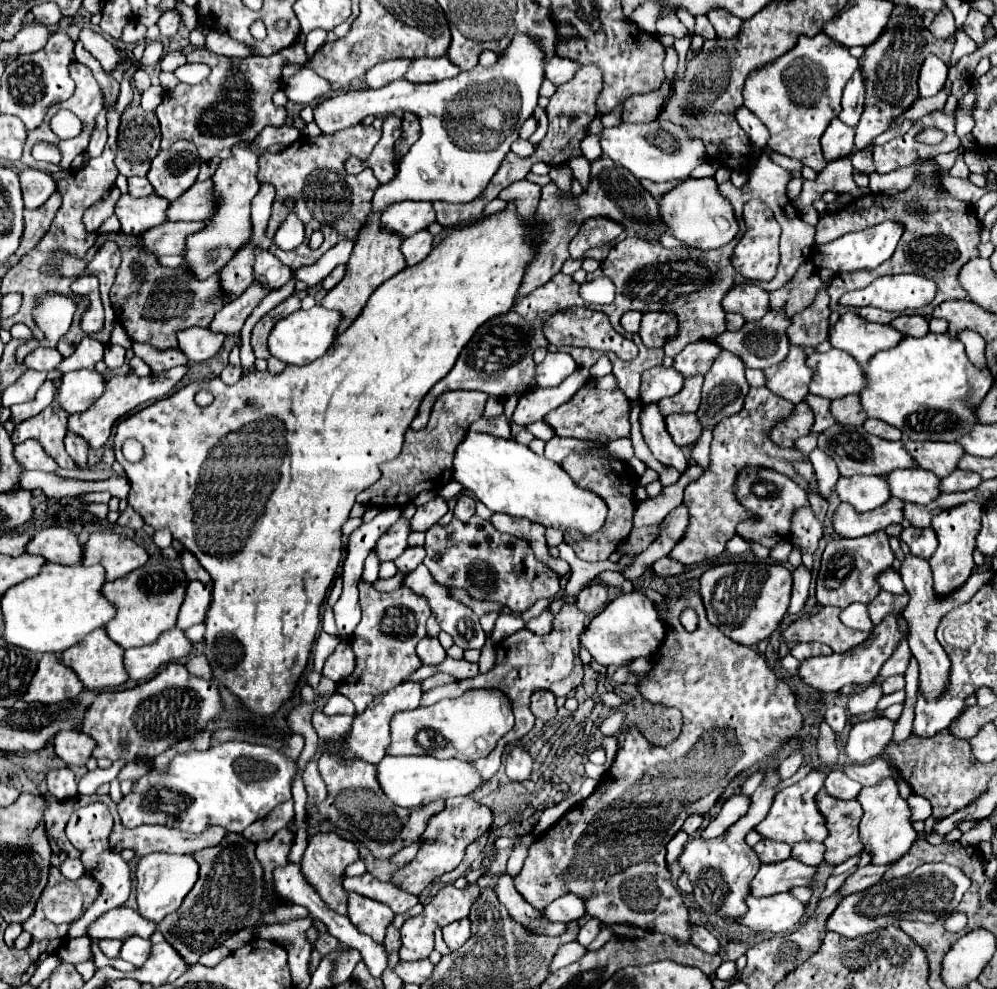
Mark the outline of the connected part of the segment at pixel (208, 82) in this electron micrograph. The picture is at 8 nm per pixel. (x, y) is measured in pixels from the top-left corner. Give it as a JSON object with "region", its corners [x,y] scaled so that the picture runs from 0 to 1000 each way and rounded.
{"region":[[[305,40],[295,44],[291,51],[283,51],[269,59],[249,57],[249,59],[227,59],[219,55],[205,55],[195,51],[189,55],[189,63],[207,63],[213,73],[199,87],[179,85],[175,93],[166,93],[160,107],[156,109],[162,146],[166,152],[177,142],[193,142],[203,160],[213,160],[223,150],[231,150],[243,142],[255,142],[267,127],[283,127],[287,121],[287,109],[273,105],[273,95],[279,91],[281,73],[285,65],[305,65],[309,63]]]}

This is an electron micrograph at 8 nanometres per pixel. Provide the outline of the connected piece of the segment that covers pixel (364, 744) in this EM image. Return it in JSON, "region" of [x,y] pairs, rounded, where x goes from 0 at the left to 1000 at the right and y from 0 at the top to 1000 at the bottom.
{"region":[[[405,690],[395,698],[389,698],[387,702],[381,702],[379,706],[375,706],[375,710],[365,718],[365,722],[359,722],[353,732],[353,740],[345,750],[345,754],[349,756],[349,764],[357,764],[371,772],[379,772],[387,764],[387,758],[391,754],[391,726],[397,720],[419,716],[421,704],[423,704],[421,690]]]}

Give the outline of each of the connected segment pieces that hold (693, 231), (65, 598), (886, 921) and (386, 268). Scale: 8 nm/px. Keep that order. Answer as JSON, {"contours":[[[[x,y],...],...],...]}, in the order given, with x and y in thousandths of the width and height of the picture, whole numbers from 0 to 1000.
{"contours":[[[[690,180],[680,188],[676,188],[674,192],[666,194],[660,202],[660,208],[662,208],[662,220],[672,233],[672,237],[696,251],[704,253],[722,251],[730,247],[740,235],[740,224],[736,220],[734,208],[720,196],[716,180],[702,180],[702,182]]],[[[46,570],[38,582],[12,593],[2,603],[6,649],[32,659],[60,661],[62,657],[68,657],[86,645],[86,641],[106,633],[106,629],[114,625],[114,613],[102,605],[104,590],[106,576],[102,576],[102,572]]],[[[925,874],[917,882],[883,892],[867,902],[853,904],[845,908],[837,924],[830,928],[828,938],[837,940],[849,948],[861,948],[875,942],[881,942],[893,934],[907,932],[907,930],[921,930],[921,932],[941,932],[949,930],[959,922],[967,902],[973,896],[973,888],[967,882],[953,874]]],[[[371,214],[367,226],[361,231],[361,237],[357,241],[357,247],[355,247],[355,253],[353,253],[353,261],[347,267],[347,279],[323,303],[325,311],[343,315],[345,324],[341,326],[341,332],[339,332],[341,336],[345,336],[359,322],[359,317],[367,309],[371,297],[383,285],[387,285],[389,281],[393,281],[395,277],[403,275],[407,271],[407,263],[405,263],[403,253],[401,253],[401,249],[403,249],[401,245],[405,241],[395,241],[395,237],[383,237],[383,229],[379,229],[381,218],[383,218],[383,214]]]]}

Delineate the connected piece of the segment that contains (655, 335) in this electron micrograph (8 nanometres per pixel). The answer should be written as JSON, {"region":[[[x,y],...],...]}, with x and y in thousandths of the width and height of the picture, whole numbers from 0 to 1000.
{"region":[[[648,315],[644,317],[642,340],[644,346],[652,352],[664,352],[670,342],[674,342],[680,334],[680,326],[676,317],[670,315]]]}

